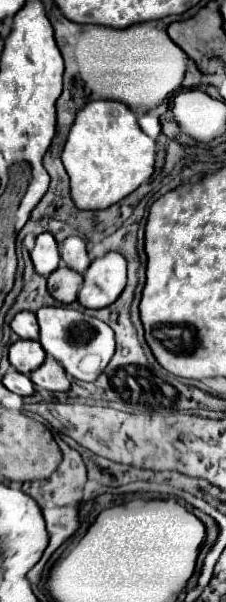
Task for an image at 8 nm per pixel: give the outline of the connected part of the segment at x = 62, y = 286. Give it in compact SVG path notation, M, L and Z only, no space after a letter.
M60 265L50 277L48 277L48 291L50 295L60 303L74 303L78 289L82 287L84 277L64 265Z

